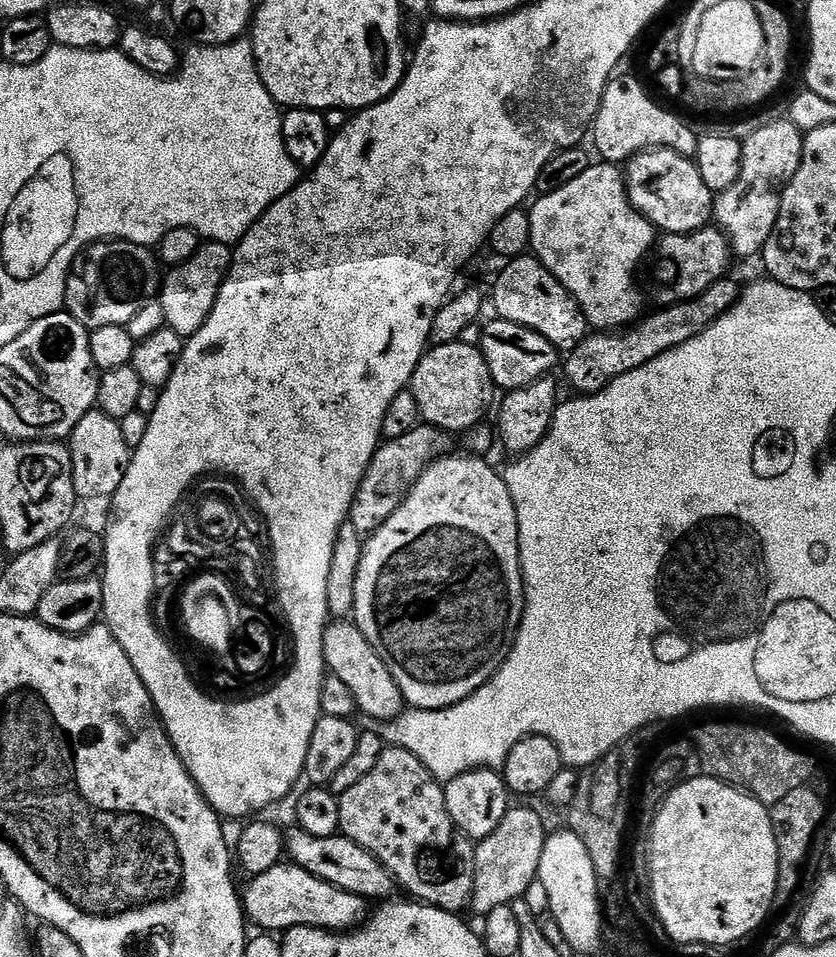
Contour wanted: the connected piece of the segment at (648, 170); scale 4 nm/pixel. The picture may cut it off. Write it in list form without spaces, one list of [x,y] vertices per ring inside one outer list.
[[[653,148],[637,152],[626,164],[626,187],[628,200],[636,212],[644,215],[652,227],[661,233],[691,233],[709,227],[714,216],[714,193],[702,180],[697,165],[691,159],[669,148]]]

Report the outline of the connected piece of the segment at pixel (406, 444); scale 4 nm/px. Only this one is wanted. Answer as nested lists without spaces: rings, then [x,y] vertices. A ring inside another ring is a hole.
[[[417,426],[402,438],[381,443],[372,455],[370,466],[362,478],[359,490],[356,491],[356,497],[352,500],[350,528],[352,524],[353,530],[361,538],[367,538],[377,528],[382,527],[425,468],[441,454],[449,451],[448,440],[449,437],[438,428]]]

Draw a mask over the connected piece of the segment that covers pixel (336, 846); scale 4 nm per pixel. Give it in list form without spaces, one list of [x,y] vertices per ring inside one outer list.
[[[299,826],[293,827],[286,836],[286,856],[291,863],[302,870],[314,874],[317,878],[330,882],[336,888],[346,890],[355,896],[361,896],[366,902],[384,902],[394,889],[392,875],[384,869],[382,862],[374,858],[362,846],[358,846],[350,838],[342,834],[330,837],[315,837],[306,833]]]

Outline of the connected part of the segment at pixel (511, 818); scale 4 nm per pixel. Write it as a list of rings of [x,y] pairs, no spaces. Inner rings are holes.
[[[511,807],[498,829],[490,837],[479,841],[474,854],[471,909],[478,916],[488,915],[500,905],[519,901],[540,871],[541,855],[547,831],[544,832],[541,816],[530,808]]]

